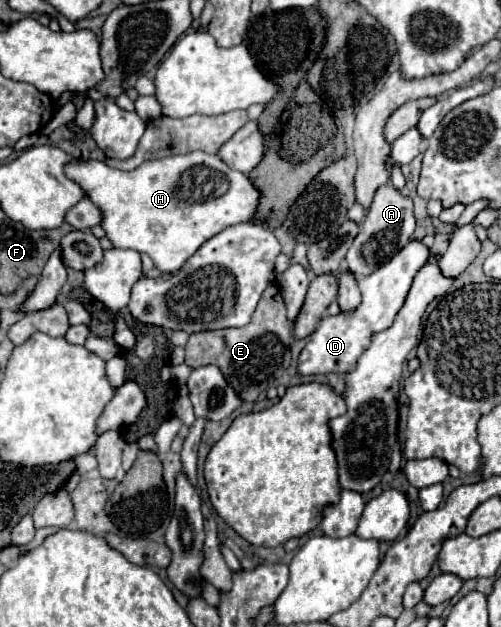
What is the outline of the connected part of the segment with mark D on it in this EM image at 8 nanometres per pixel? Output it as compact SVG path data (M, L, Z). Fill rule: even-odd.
M409 241L389 263L379 267L375 273L367 277L359 277L361 287L361 303L353 313L325 315L317 329L311 333L307 345L303 347L297 363L299 375L329 375L329 373L347 373L347 369L355 367L359 353L367 349L371 337L393 325L395 315L403 307L403 301L411 289L413 277L425 265L429 257L429 249L421 241Z

